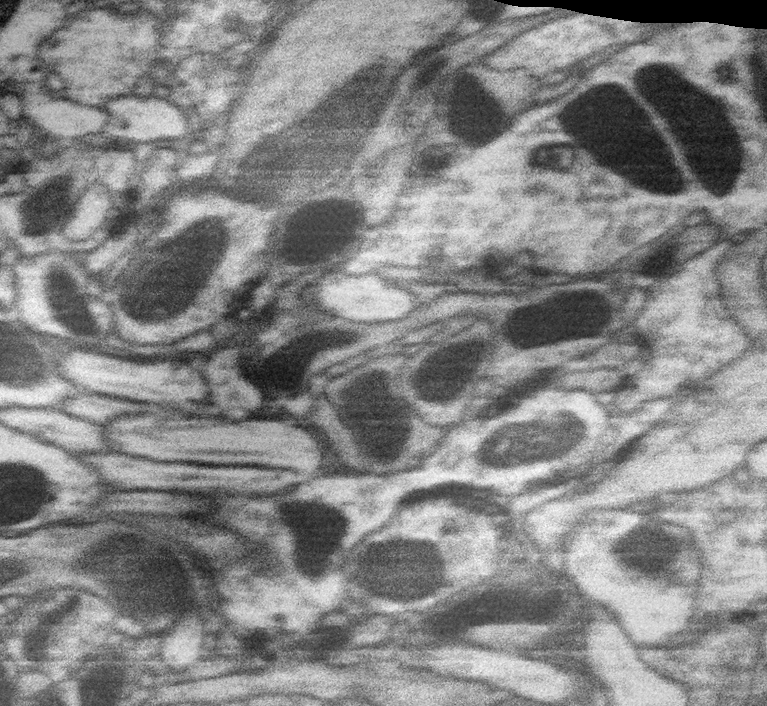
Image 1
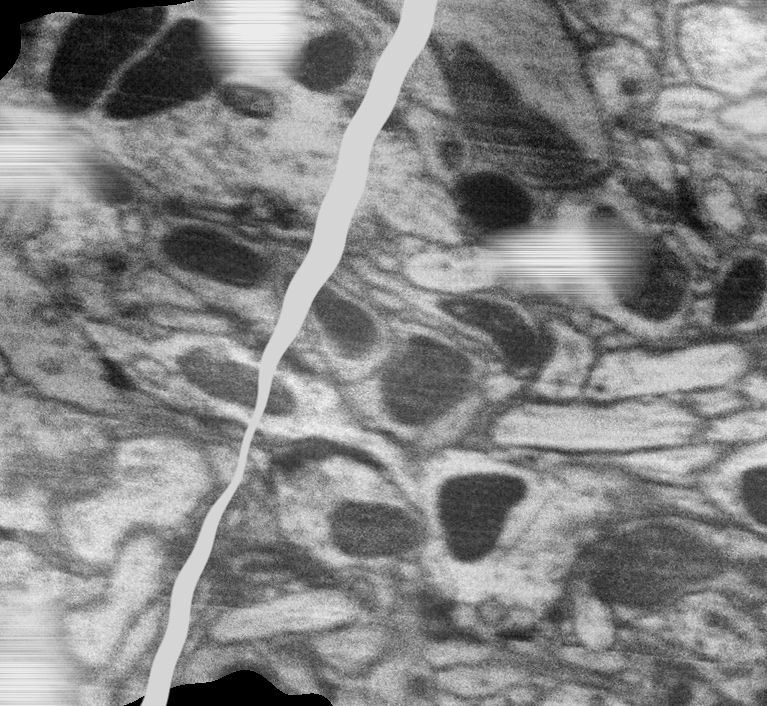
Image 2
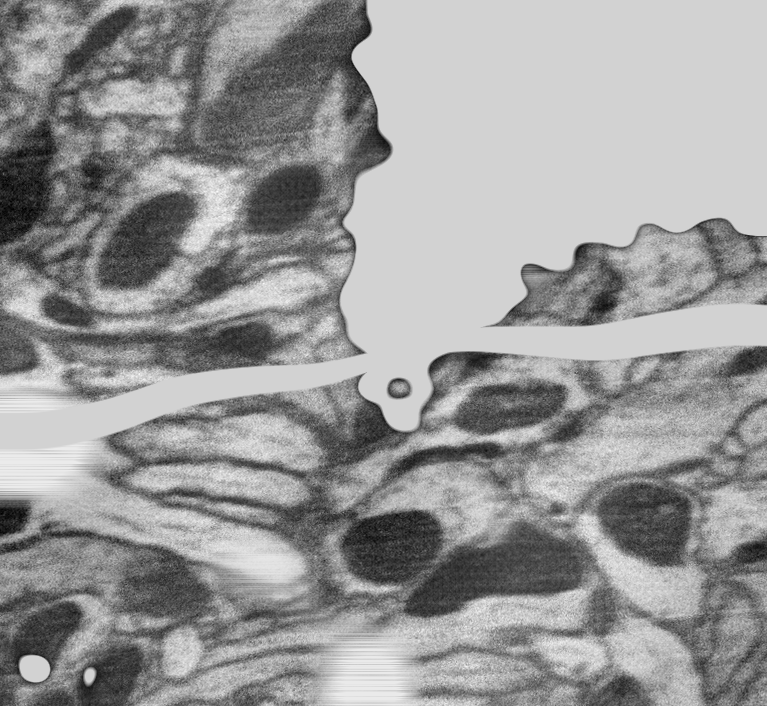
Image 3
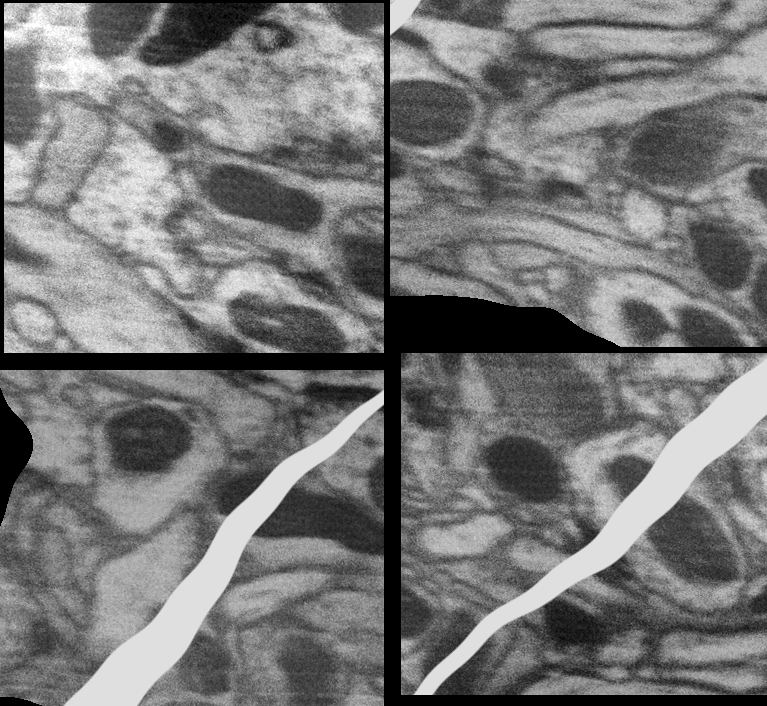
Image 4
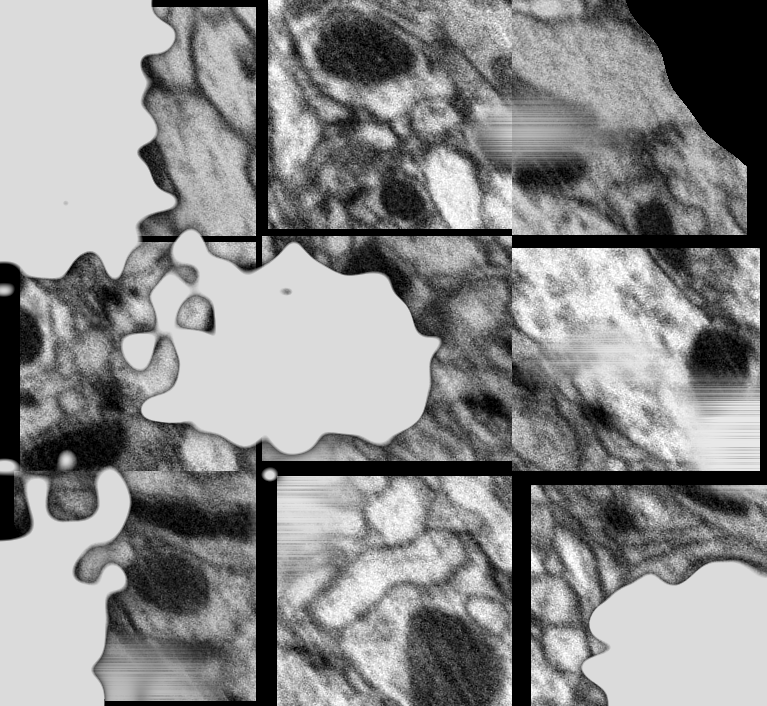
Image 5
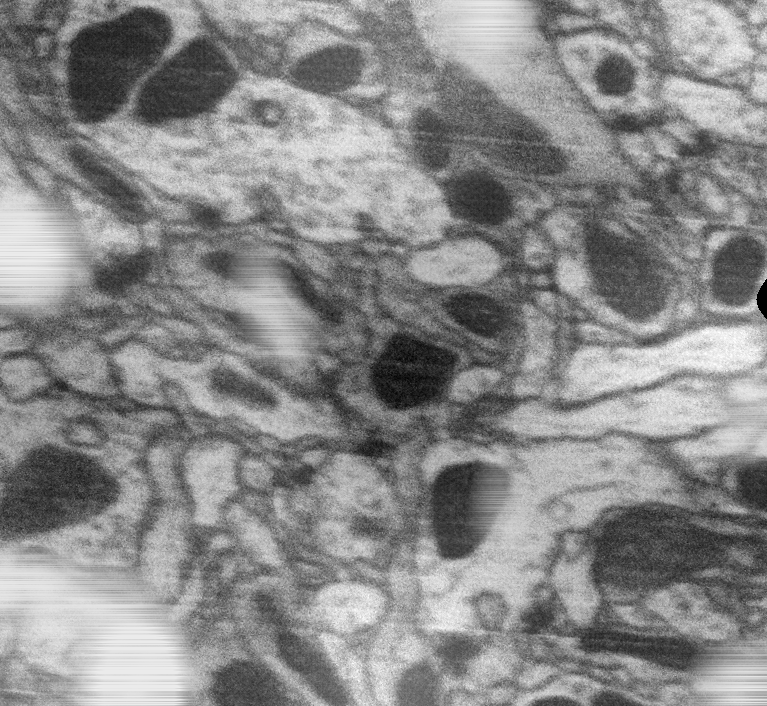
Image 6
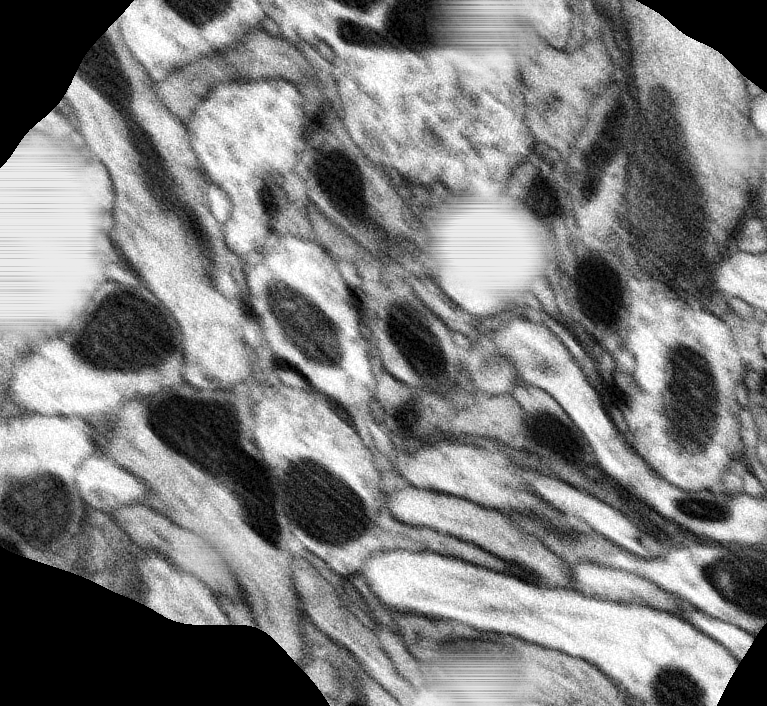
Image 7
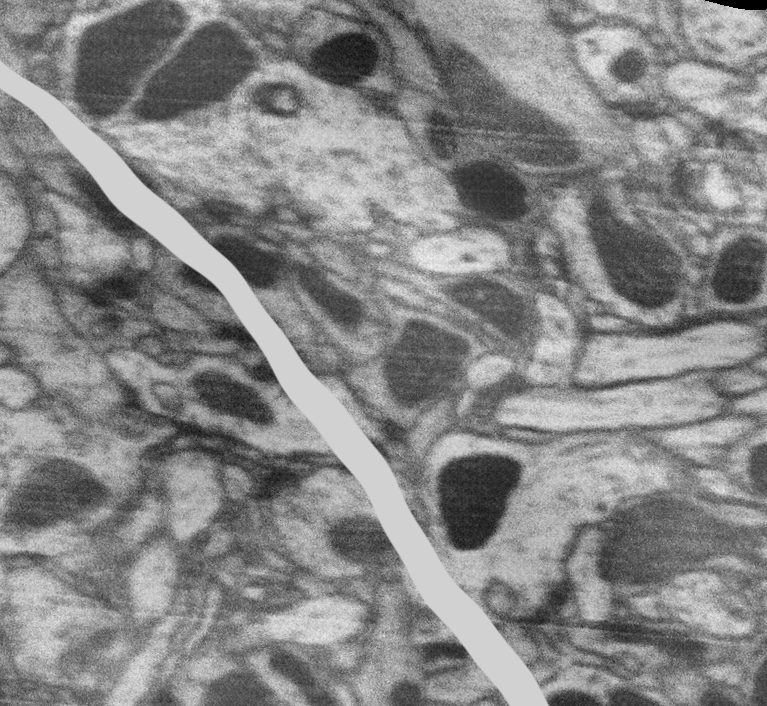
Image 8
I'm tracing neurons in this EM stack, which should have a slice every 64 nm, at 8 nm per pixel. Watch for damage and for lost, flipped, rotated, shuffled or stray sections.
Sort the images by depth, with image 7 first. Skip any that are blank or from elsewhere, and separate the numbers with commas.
7, 3, 4, 1, 2, 8, 6, 5

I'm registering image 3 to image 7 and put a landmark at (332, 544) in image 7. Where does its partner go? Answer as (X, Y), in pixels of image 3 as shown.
(360, 576)

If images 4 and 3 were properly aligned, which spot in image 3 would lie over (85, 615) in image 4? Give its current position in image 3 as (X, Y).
(700, 691)

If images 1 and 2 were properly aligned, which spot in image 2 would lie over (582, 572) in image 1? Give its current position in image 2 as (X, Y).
(172, 509)

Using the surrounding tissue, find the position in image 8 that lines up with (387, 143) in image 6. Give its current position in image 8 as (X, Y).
(398, 134)

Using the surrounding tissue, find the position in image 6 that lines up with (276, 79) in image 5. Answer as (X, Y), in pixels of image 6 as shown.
(643, 369)

